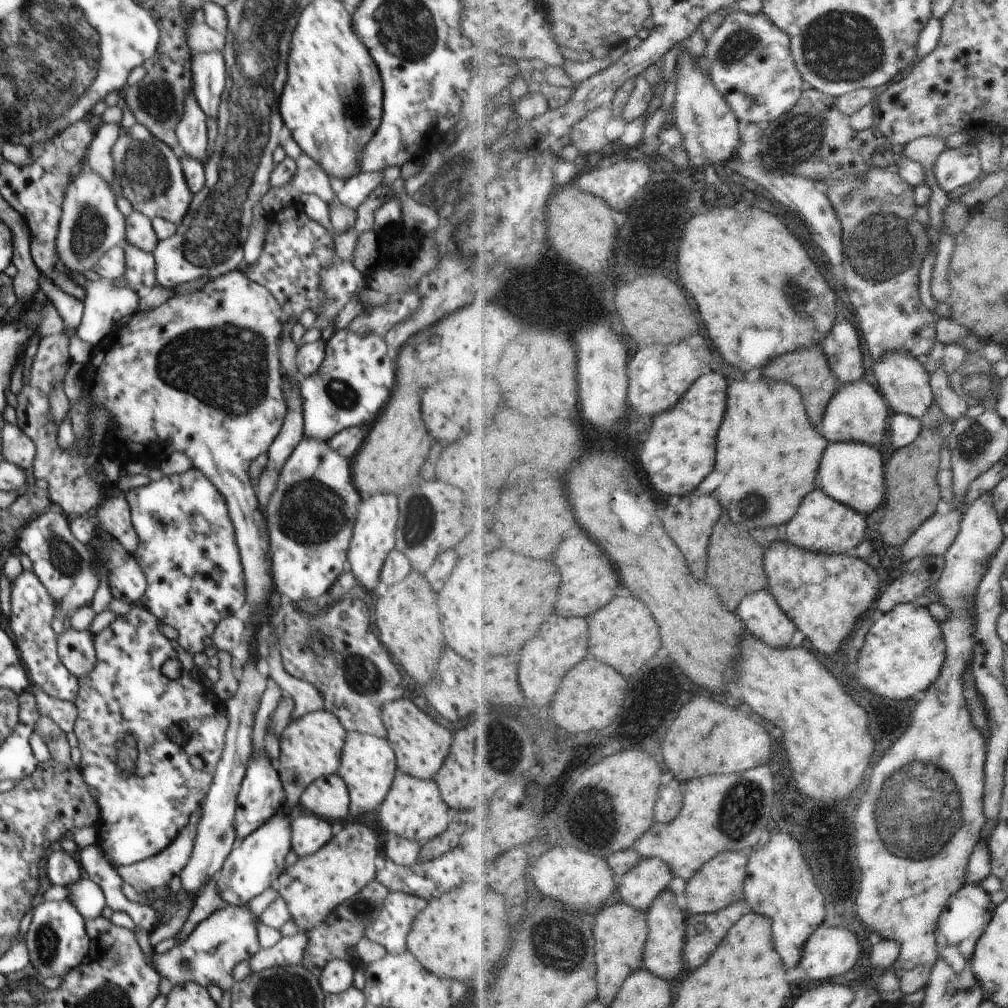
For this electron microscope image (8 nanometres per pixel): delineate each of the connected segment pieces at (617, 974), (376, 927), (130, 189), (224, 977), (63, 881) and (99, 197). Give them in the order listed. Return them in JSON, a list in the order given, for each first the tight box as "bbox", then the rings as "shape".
[{"bbox":[595,901,651,1006],"shape":[[[624,901],[606,907],[595,918],[598,966],[600,966],[600,998],[612,1006],[623,991],[624,984],[645,966],[645,951],[651,934],[651,924],[649,914]]]},{"bbox":[365,892,428,954],"shape":[[[389,892],[380,916],[366,928],[365,936],[381,944],[390,954],[406,952],[408,932],[426,906],[428,901],[419,896]]]},{"bbox":[111,121,193,226],"shape":[[[138,121],[130,124],[126,132],[120,132],[111,154],[116,178],[120,180],[124,197],[132,204],[133,210],[149,219],[162,217],[180,226],[193,197],[182,172],[180,157]]]},{"bbox":[150,905,260,992],"shape":[[[228,905],[200,922],[184,942],[175,944],[165,953],[152,954],[150,956],[151,965],[161,978],[170,980],[174,985],[183,982],[197,982],[204,988],[216,985],[223,992],[231,991],[236,982],[232,978],[234,967],[239,962],[244,962],[254,956],[260,949],[254,920],[256,920],[256,916],[249,912],[247,905],[241,907]]]},{"bbox":[46,851,82,886],"shape":[[[51,851],[46,860],[46,872],[52,885],[70,886],[82,880],[76,855],[66,851]]]},{"bbox":[56,166,126,274],"shape":[[[88,166],[68,184],[56,235],[56,252],[68,272],[84,274],[86,270],[93,270],[105,251],[126,243],[126,218],[117,207],[116,197],[112,185]]]}]

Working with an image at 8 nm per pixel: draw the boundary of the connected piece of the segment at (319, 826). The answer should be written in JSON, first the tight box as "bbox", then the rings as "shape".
{"bbox":[291,809,335,858],"shape":[[[300,809],[292,818],[291,848],[299,858],[316,854],[335,833],[335,827],[314,813]]]}

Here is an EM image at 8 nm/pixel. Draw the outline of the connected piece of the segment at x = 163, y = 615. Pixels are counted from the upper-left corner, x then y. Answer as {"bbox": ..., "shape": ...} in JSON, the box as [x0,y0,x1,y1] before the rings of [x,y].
{"bbox":[124,467,246,656],"shape":[[[192,467],[184,473],[164,475],[161,480],[129,490],[124,498],[130,507],[131,523],[140,541],[133,555],[147,580],[139,604],[152,612],[160,623],[176,628],[177,642],[188,654],[195,656],[204,652],[203,640],[214,634],[221,620],[238,612],[246,602],[240,550],[224,497],[203,472]]]}

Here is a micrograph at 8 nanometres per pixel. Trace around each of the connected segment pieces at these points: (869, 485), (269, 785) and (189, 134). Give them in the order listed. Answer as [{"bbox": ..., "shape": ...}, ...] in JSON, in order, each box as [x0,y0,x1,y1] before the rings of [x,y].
[{"bbox":[816,442,887,517],"shape":[[[837,442],[831,444],[824,455],[820,484],[816,484],[816,489],[824,490],[834,500],[839,500],[868,517],[887,502],[887,467],[880,447],[862,442]]]},{"bbox":[234,755,286,843],"shape":[[[268,755],[250,757],[247,766],[244,780],[240,785],[235,810],[234,828],[236,829],[237,843],[268,822],[276,812],[283,808],[286,799],[278,771],[274,769]]]},{"bbox":[176,88,208,162],"shape":[[[194,88],[184,98],[184,114],[176,126],[176,136],[186,156],[192,156],[200,162],[206,162],[208,152],[208,137],[206,124],[207,115],[200,108],[194,96]]]}]

